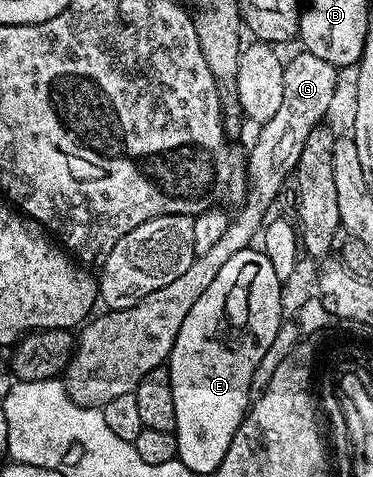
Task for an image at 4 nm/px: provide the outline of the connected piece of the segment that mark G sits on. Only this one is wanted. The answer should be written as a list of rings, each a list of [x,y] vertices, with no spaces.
[[[299,51],[292,61],[288,60],[284,64],[283,82],[285,87],[281,94],[281,107],[273,114],[273,119],[258,126],[259,134],[256,135],[255,142],[251,145],[251,154],[247,157],[247,181],[251,184],[251,190],[247,193],[247,202],[240,207],[236,217],[232,216],[228,220],[225,235],[221,235],[221,239],[217,239],[217,243],[213,243],[213,247],[209,247],[209,251],[198,254],[195,262],[189,267],[189,271],[185,271],[185,275],[181,275],[181,279],[173,279],[173,283],[161,287],[161,291],[153,291],[149,295],[145,295],[145,299],[141,299],[133,307],[103,311],[100,317],[92,316],[78,330],[75,354],[71,356],[71,362],[68,363],[61,377],[73,403],[102,407],[105,403],[109,403],[109,399],[117,399],[117,395],[134,393],[137,383],[141,383],[141,379],[145,375],[149,375],[149,371],[153,371],[153,367],[164,364],[170,358],[171,348],[177,339],[177,331],[181,331],[181,323],[185,323],[185,315],[189,315],[193,303],[197,303],[197,299],[201,299],[201,295],[207,290],[209,283],[213,283],[213,279],[217,279],[217,271],[221,271],[221,267],[225,263],[229,263],[229,259],[233,259],[233,255],[237,255],[237,251],[248,248],[254,242],[251,241],[254,237],[256,240],[260,236],[265,218],[268,216],[267,208],[271,209],[276,204],[276,197],[281,190],[281,185],[287,176],[294,174],[298,167],[306,136],[311,130],[320,126],[324,120],[340,74],[340,70],[333,63],[325,63],[325,59],[317,59],[317,55],[306,51]]]

